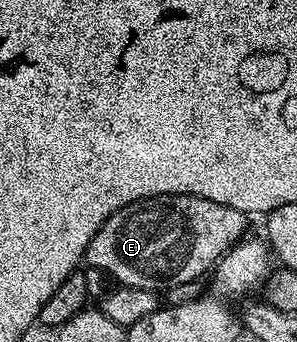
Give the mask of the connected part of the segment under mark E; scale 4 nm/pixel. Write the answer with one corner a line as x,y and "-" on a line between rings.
156,195
153,199
142,199
114,211
101,229
97,229
93,241
89,241
85,263
112,275
116,284
164,293
171,286
202,280
206,271
208,274
224,253
248,234
247,223
248,216
237,209
229,209
229,205
217,205
192,195

